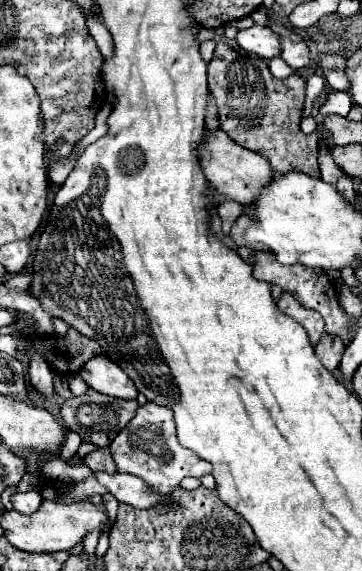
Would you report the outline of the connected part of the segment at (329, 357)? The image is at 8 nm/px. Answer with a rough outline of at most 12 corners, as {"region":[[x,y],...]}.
{"region":[[326,333],[316,345],[316,355],[328,371],[342,359],[344,341]]}

